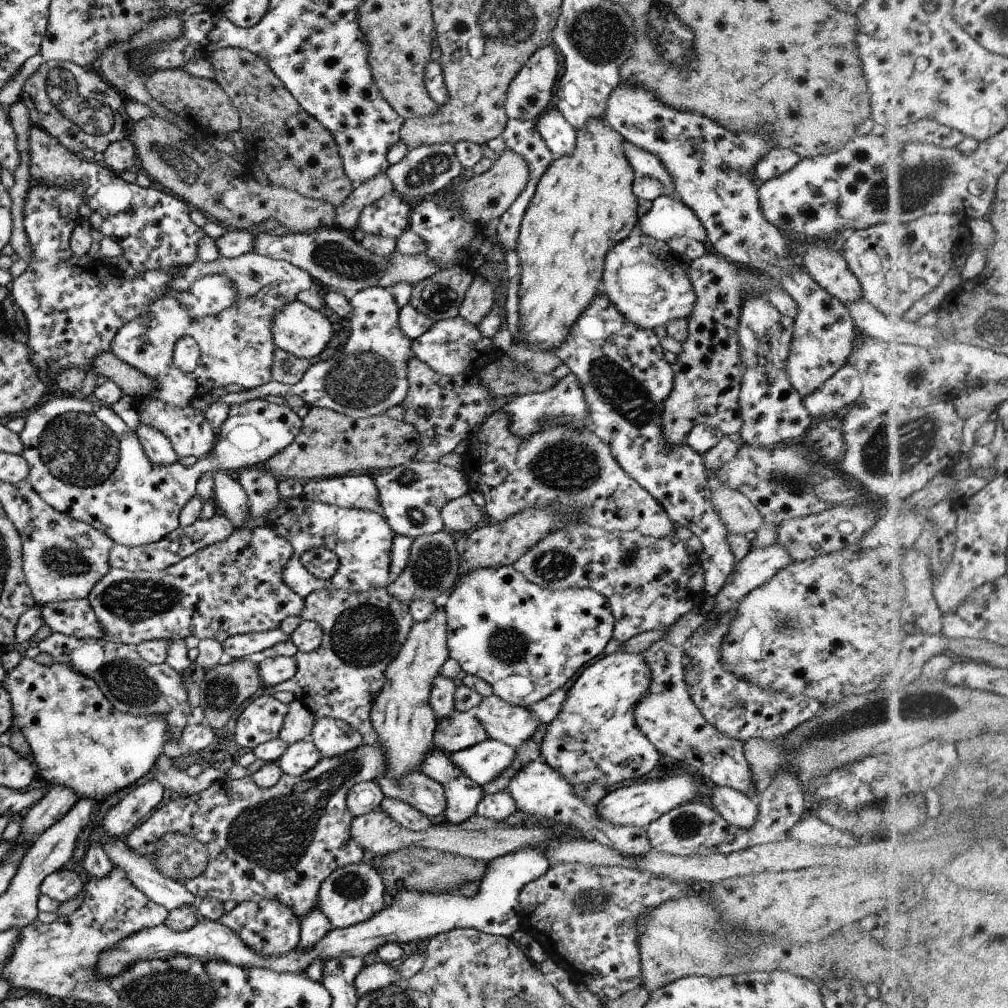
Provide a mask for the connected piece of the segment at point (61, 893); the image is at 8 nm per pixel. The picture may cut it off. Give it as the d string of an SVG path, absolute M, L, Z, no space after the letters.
M59 869L48 874L39 885L40 894L62 903L63 901L79 898L82 892L83 883L79 876L67 869Z

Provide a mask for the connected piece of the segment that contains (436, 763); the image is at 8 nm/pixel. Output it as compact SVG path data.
M433 751L422 760L418 770L431 780L437 781L445 797L445 808L440 822L459 826L475 815L475 807L484 795L482 786L469 780L451 762L448 754Z

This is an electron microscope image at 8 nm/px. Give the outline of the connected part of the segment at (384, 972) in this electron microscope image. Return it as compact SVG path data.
M388 963L365 965L353 979L356 998L386 987L399 979L397 971Z

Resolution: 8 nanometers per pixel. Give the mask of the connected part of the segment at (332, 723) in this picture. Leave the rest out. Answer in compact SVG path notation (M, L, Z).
M326 716L313 719L309 740L317 747L321 757L342 755L362 743L361 735L346 722Z

